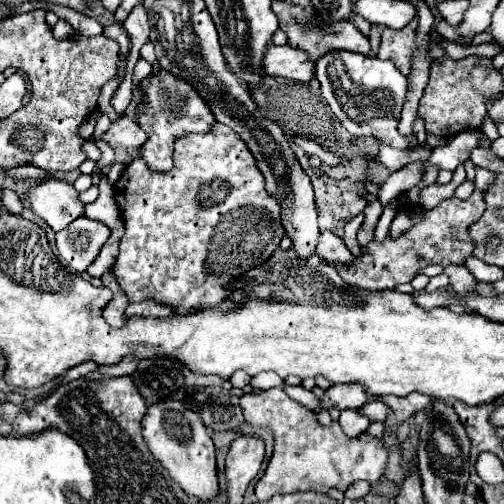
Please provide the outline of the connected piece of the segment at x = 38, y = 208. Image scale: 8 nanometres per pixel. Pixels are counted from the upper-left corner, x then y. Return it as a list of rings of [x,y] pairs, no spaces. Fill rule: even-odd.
[[[50,177],[30,189],[30,203],[34,215],[44,219],[54,231],[62,231],[66,225],[70,225],[76,217],[84,217],[84,203],[78,199],[78,191],[64,179]]]

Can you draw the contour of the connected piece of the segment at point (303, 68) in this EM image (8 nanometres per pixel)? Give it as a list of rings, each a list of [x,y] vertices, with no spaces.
[[[268,45],[264,55],[264,73],[306,83],[314,77],[314,63],[290,45]]]

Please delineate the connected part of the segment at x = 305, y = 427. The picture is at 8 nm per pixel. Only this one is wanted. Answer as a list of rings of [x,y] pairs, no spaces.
[[[268,389],[260,395],[242,395],[240,405],[244,411],[244,419],[250,425],[270,429],[274,435],[272,457],[254,489],[258,501],[266,501],[278,493],[328,493],[332,487],[344,493],[350,483],[368,481],[370,485],[376,485],[384,477],[388,451],[382,439],[372,437],[370,433],[346,437],[338,423],[324,427],[318,423],[314,411],[288,399],[282,389]]]

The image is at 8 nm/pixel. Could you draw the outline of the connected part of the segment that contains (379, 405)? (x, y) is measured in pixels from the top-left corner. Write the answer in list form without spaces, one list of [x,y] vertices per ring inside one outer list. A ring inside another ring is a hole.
[[[372,399],[372,401],[368,401],[368,403],[360,409],[360,413],[368,415],[372,421],[384,421],[386,415],[388,415],[388,411],[390,411],[390,407],[388,407],[382,399]]]

